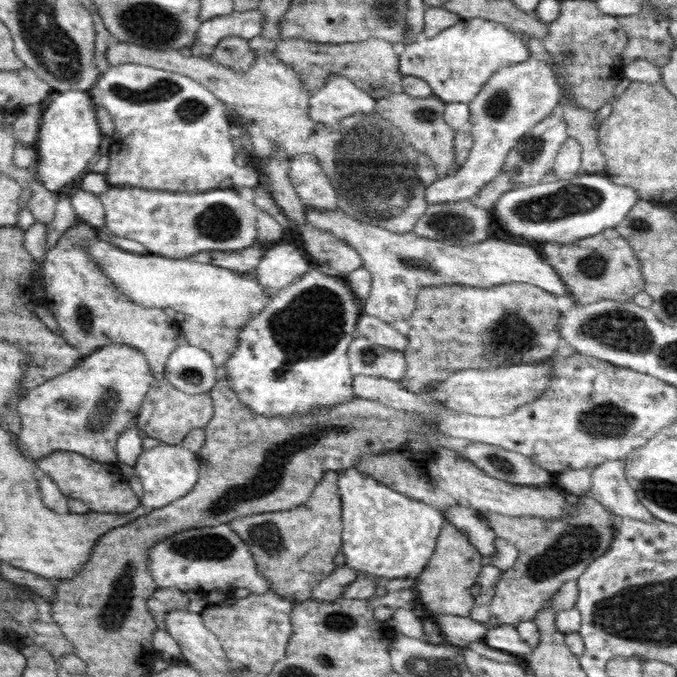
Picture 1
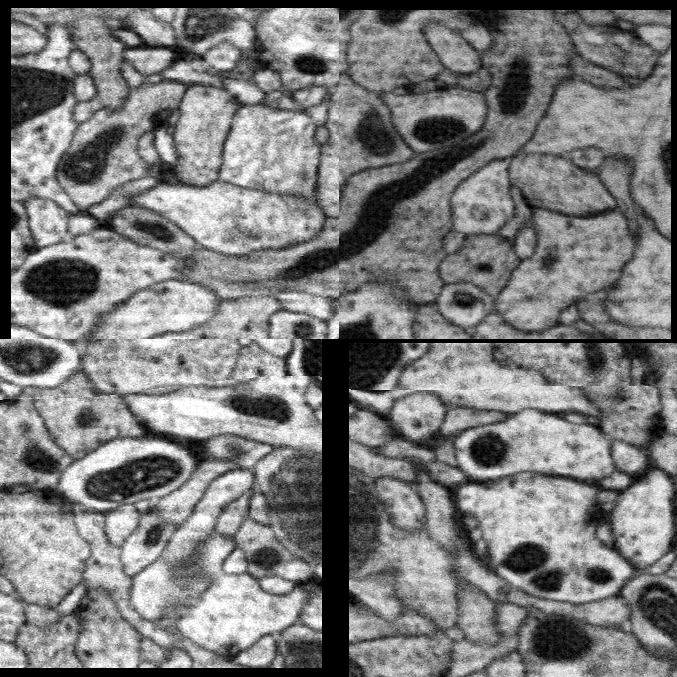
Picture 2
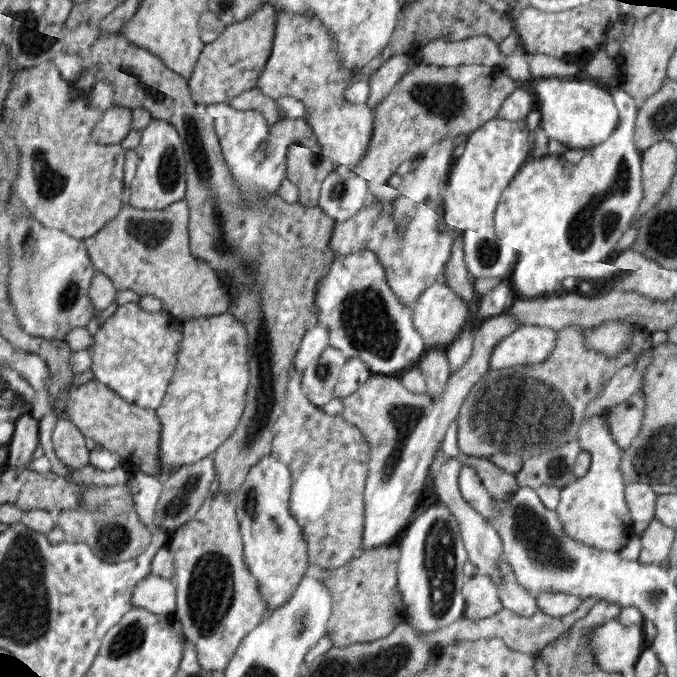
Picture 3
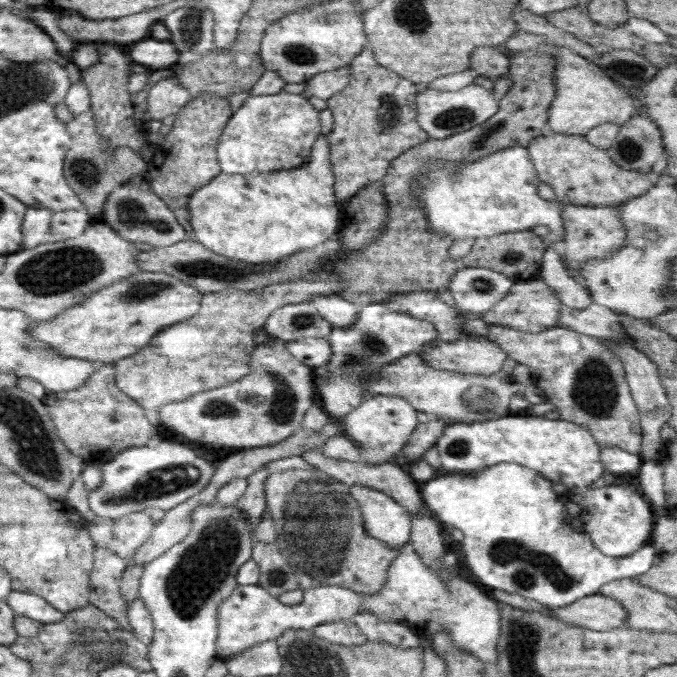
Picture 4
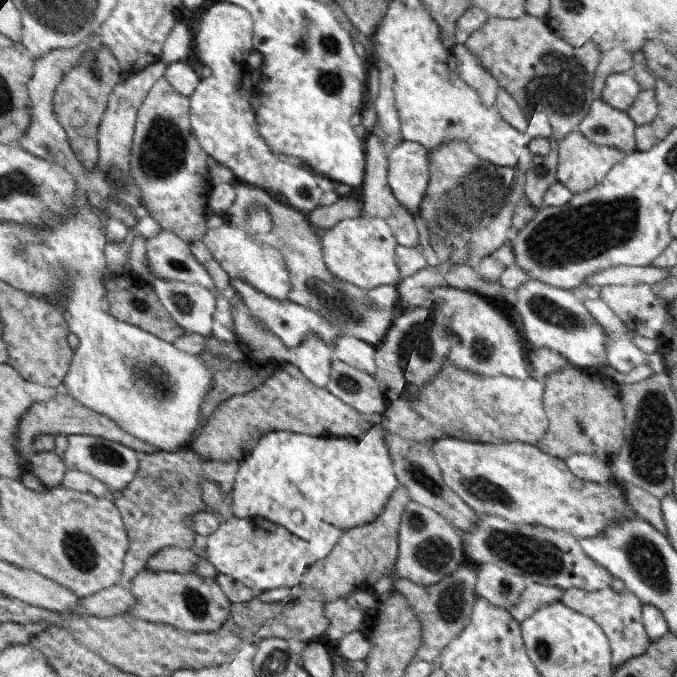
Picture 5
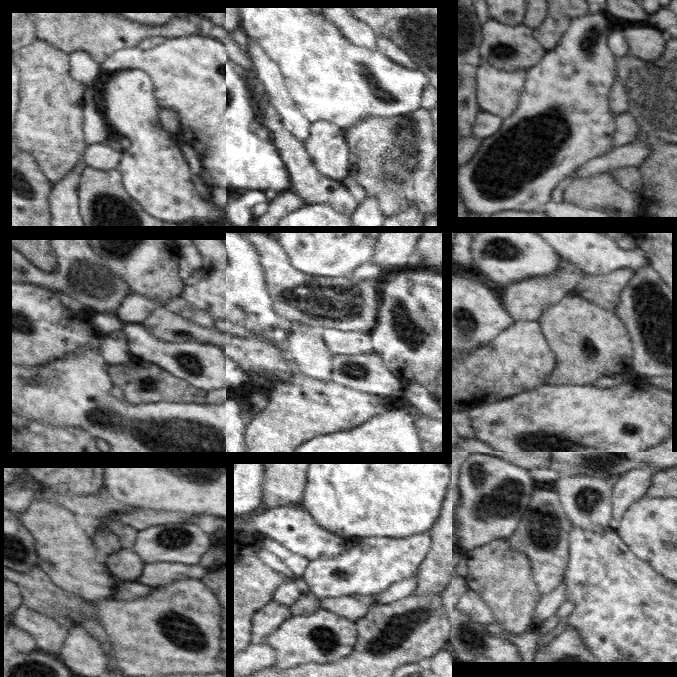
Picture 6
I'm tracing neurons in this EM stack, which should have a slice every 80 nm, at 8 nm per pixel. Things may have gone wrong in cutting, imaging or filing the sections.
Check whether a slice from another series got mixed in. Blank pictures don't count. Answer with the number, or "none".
none

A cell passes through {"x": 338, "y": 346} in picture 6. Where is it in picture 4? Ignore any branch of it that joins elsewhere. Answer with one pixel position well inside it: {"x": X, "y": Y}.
{"x": 315, "y": 353}

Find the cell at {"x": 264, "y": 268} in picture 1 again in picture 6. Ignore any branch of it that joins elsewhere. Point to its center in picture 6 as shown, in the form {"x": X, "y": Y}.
{"x": 323, "y": 239}

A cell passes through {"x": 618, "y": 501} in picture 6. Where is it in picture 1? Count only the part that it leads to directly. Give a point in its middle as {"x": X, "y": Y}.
{"x": 609, "y": 487}

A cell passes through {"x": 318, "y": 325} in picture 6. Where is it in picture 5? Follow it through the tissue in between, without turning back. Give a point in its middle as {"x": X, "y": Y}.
{"x": 344, "y": 305}

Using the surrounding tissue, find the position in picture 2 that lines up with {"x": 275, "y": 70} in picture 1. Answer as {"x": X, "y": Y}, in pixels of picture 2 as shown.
{"x": 444, "y": 604}

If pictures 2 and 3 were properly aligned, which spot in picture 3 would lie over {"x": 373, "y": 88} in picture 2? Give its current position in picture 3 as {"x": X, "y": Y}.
{"x": 112, "y": 221}

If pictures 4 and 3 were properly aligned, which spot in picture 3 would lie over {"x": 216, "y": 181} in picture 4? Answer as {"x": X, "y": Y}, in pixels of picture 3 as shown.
{"x": 164, "y": 418}

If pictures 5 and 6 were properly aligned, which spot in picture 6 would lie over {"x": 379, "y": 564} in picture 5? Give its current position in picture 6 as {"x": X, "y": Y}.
{"x": 460, "y": 528}

